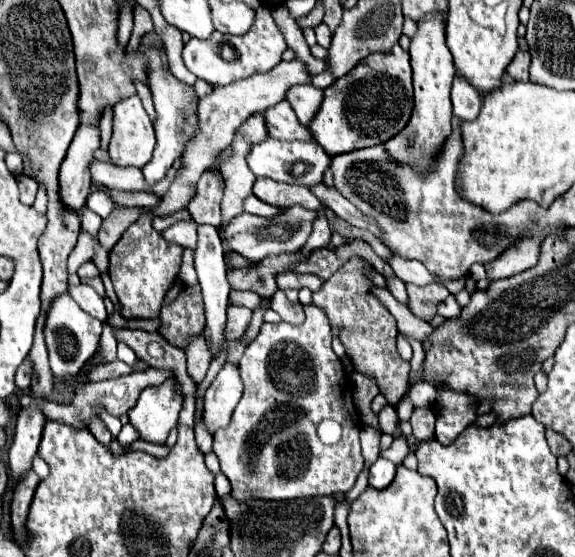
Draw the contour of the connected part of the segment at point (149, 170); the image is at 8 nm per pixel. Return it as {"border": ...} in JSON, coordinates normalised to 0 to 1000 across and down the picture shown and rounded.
{"border":[[[270,83],[256,90],[256,101],[259,101],[259,151],[263,151],[270,197],[273,197],[273,219],[270,219],[273,259],[270,259],[266,284],[245,302],[245,309],[252,327],[259,330],[256,345],[263,345],[266,330],[273,330],[273,323],[283,323],[290,316],[290,305],[301,298],[301,287],[315,284],[322,255],[343,233],[343,169],[332,154],[311,147],[294,126],[280,118],[280,101]]]}

